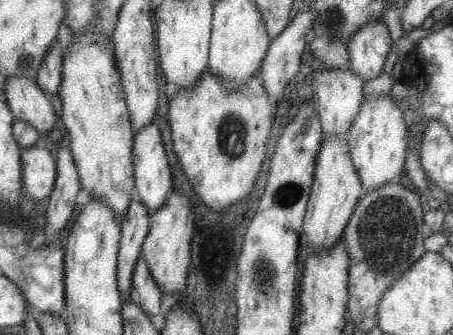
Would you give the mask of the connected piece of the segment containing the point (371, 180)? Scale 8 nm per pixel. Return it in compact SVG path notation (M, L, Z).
M391 93L385 97L365 94L360 110L345 136L365 193L399 179L408 153L409 137L403 113Z

